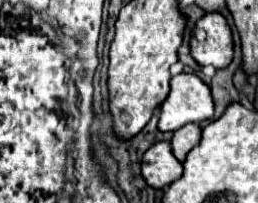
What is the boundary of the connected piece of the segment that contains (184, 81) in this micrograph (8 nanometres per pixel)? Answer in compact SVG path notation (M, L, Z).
M178 74L170 80L170 94L160 108L158 130L178 130L184 124L206 120L214 114L210 88L194 74Z

